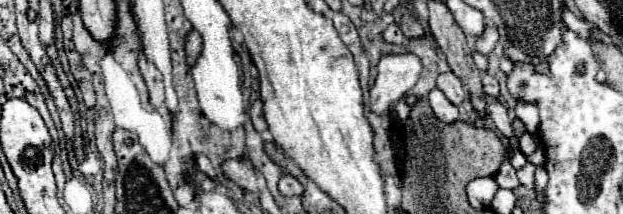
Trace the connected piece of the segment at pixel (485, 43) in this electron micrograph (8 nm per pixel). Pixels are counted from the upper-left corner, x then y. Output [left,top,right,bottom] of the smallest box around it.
[474,24,498,56]

